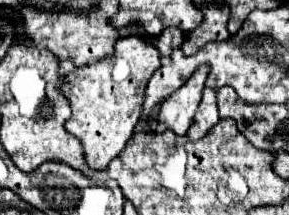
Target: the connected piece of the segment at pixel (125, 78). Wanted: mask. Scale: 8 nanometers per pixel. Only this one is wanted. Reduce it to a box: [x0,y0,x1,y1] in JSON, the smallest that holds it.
[58,36,158,170]

